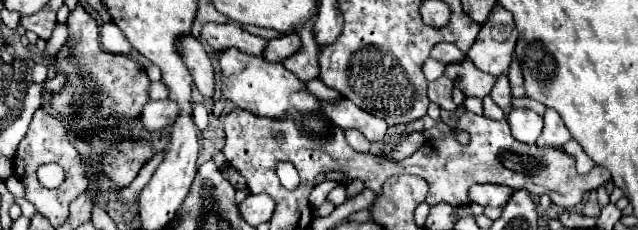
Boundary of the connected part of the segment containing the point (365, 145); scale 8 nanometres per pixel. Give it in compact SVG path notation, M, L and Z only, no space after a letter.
M350 128L350 130L346 130L344 134L346 134L346 142L348 142L354 150L358 150L358 152L368 152L370 142L364 138L362 132L356 132L354 128Z

